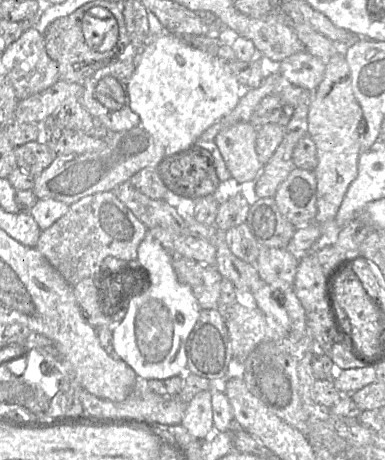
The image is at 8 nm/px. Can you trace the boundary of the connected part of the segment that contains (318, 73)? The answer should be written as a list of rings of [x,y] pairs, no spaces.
[[[295,53],[280,63],[280,74],[288,85],[315,91],[324,79],[326,64],[307,53]]]

